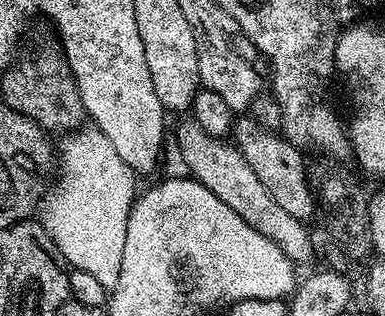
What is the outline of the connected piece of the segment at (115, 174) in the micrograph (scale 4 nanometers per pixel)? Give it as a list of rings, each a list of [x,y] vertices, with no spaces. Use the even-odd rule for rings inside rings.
[[[80,127],[57,145],[59,185],[42,194],[37,217],[53,239],[58,256],[71,269],[89,271],[105,286],[113,287],[121,271],[125,231],[137,196],[136,174],[117,155],[113,143],[94,127]]]

